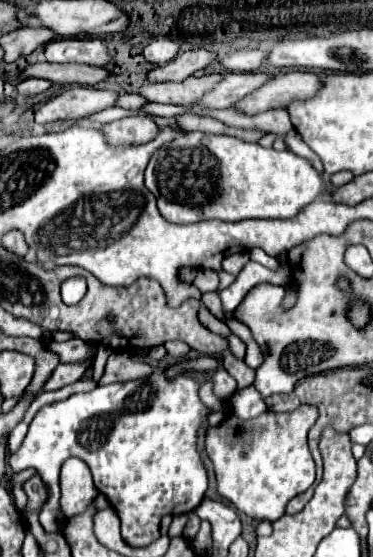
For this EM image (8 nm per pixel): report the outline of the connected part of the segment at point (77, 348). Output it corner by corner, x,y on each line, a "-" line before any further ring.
69,339
69,341
63,341
63,343
51,341
49,349
61,357
61,363
75,363
75,361
91,359
87,343
81,341
81,339

